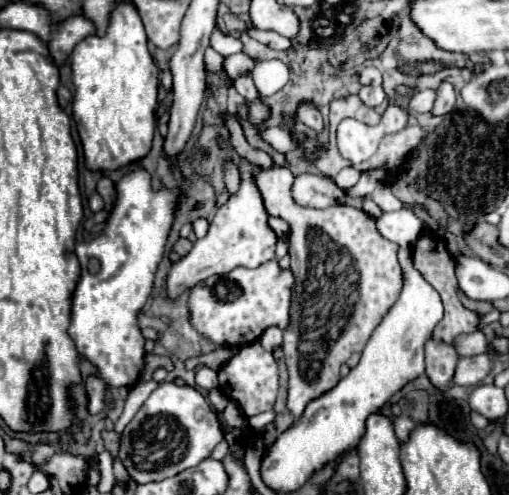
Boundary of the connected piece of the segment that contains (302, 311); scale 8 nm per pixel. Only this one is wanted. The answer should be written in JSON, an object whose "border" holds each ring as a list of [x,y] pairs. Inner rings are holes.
{"border":[[[273,167],[261,171],[255,181],[267,213],[291,225],[289,255],[295,285],[291,323],[283,331],[283,353],[289,369],[287,409],[299,419],[309,401],[337,385],[341,379],[339,367],[351,353],[363,351],[375,327],[397,301],[403,287],[403,271],[397,261],[397,245],[377,233],[373,217],[349,205],[331,205],[325,209],[301,207],[291,195],[293,179],[287,167]],[[309,329],[315,329],[315,333],[305,335]],[[303,341],[313,341],[313,347],[303,347]]]}

